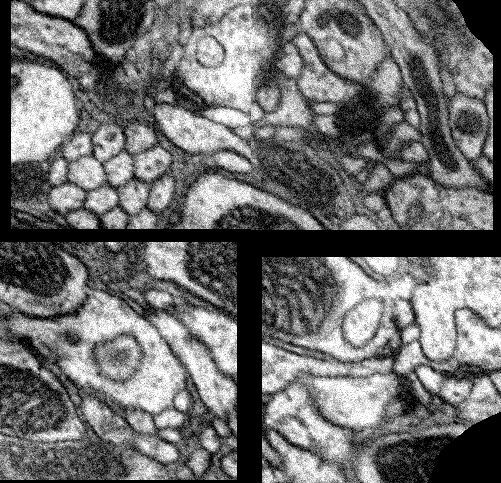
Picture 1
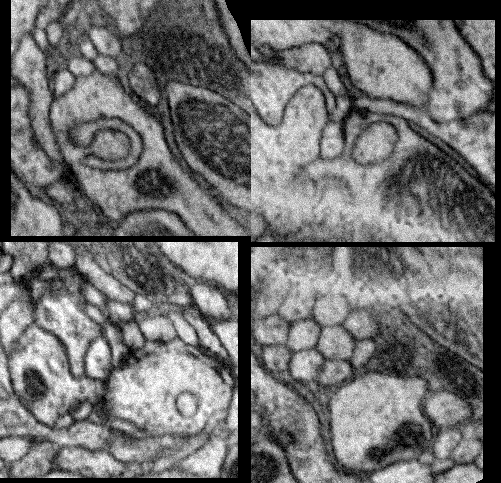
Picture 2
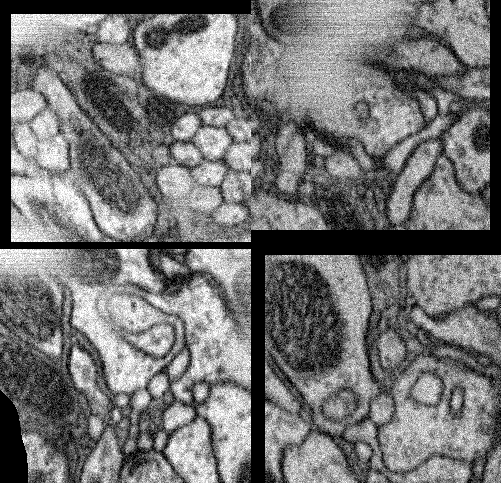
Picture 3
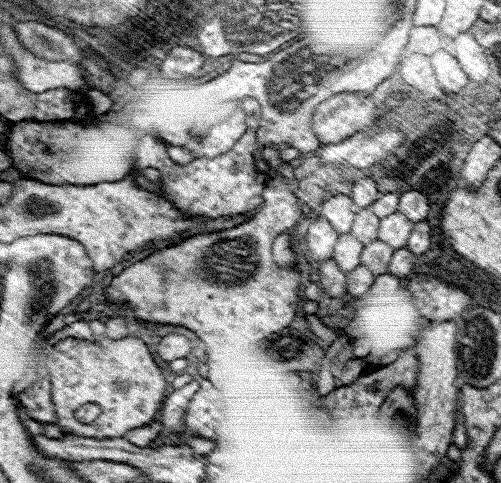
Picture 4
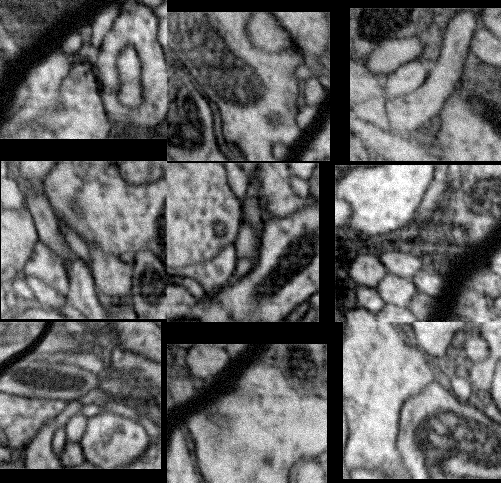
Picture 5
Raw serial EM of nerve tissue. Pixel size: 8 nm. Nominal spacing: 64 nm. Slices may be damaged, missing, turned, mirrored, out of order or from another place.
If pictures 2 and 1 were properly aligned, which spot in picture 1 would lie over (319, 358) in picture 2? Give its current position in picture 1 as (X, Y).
(101, 150)

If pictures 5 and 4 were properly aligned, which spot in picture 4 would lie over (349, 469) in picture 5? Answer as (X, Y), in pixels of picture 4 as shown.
(16, 183)

